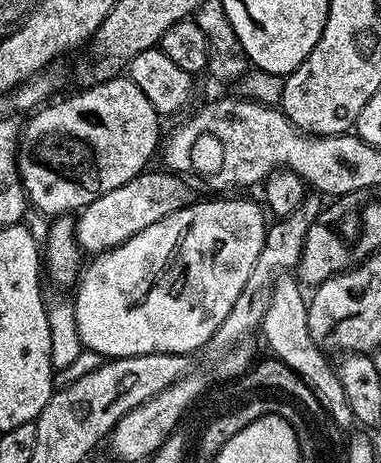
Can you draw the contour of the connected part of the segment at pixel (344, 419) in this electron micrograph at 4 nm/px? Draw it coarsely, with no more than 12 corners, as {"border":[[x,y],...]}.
{"border":[[279,280],[260,335],[338,427],[355,426],[344,385],[308,329],[301,286]]}

